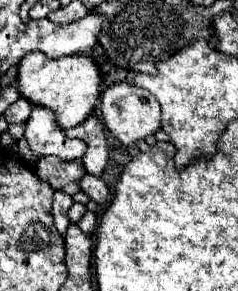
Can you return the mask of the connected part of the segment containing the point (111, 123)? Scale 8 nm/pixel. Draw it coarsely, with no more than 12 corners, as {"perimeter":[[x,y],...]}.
{"perimeter":[[115,83],[101,95],[107,129],[125,145],[161,129],[147,89]]}

